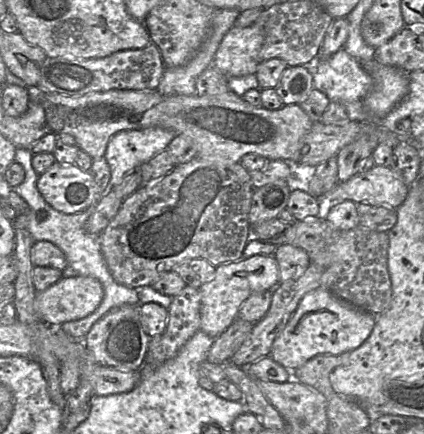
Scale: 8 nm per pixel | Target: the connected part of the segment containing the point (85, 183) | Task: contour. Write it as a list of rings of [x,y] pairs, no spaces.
[[[58,162],[38,176],[37,189],[55,210],[75,214],[95,205],[97,187],[91,171]]]

